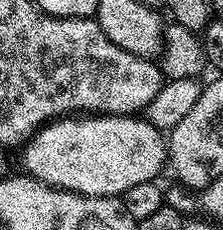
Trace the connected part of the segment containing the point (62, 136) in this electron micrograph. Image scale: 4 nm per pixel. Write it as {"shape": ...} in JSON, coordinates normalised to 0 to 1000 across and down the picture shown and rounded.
{"shape":[[[417,500],[413,509],[274,509],[224,526],[157,574],[148,600],[108,626],[108,739],[278,830],[345,830],[359,848],[408,857],[538,857],[587,804],[682,796],[749,709],[749,604],[641,509],[592,500]]]}

